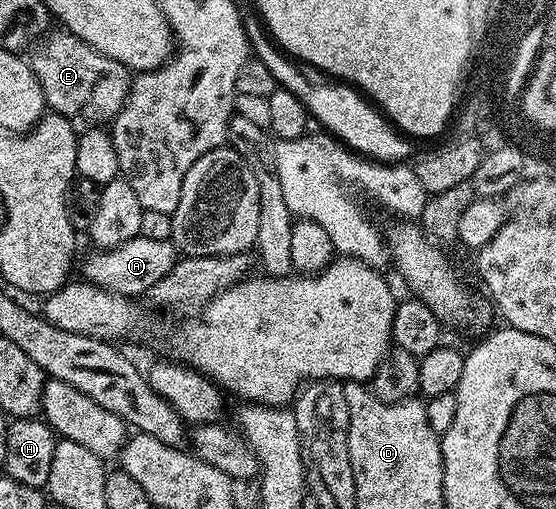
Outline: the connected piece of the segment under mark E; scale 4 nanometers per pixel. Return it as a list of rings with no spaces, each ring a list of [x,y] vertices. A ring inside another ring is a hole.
[[[55,32],[46,35],[32,49],[34,52],[33,56],[31,55],[33,73],[35,78],[39,78],[39,86],[45,95],[48,111],[70,118],[82,116],[83,119],[89,120],[85,122],[112,121],[129,96],[130,69],[107,58],[99,50],[87,46],[87,42],[69,32]]]

